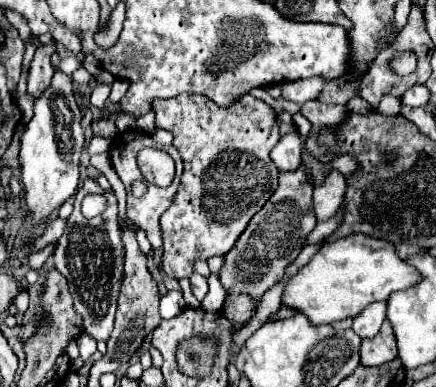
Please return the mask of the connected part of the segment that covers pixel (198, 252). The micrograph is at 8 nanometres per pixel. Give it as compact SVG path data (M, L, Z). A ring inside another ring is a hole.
M182 93L172 99L152 101L152 111L156 115L156 127L166 129L174 135L172 145L178 149L184 161L184 173L180 179L180 187L174 195L172 205L160 217L160 229L164 239L164 253L160 267L164 275L170 279L184 279L190 277L194 271L194 261L210 259L214 255L228 253L240 233L244 233L248 221L264 207L268 197L274 193L278 185L278 169L270 159L272 147L278 143L278 123L274 109L250 95L240 97L240 101L232 103L230 107L218 107L210 99L202 95Z

